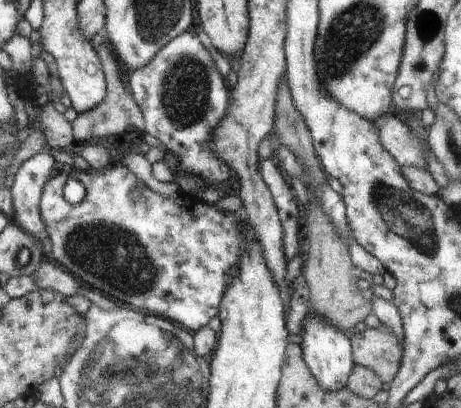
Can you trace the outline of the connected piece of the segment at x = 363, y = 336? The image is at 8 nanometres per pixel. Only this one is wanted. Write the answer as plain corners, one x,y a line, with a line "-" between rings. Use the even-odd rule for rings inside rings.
386,325
380,328
368,328
362,333
352,331
350,333
352,356
355,365
370,368
382,383
390,383
400,371
403,358
400,340
396,338
393,331

